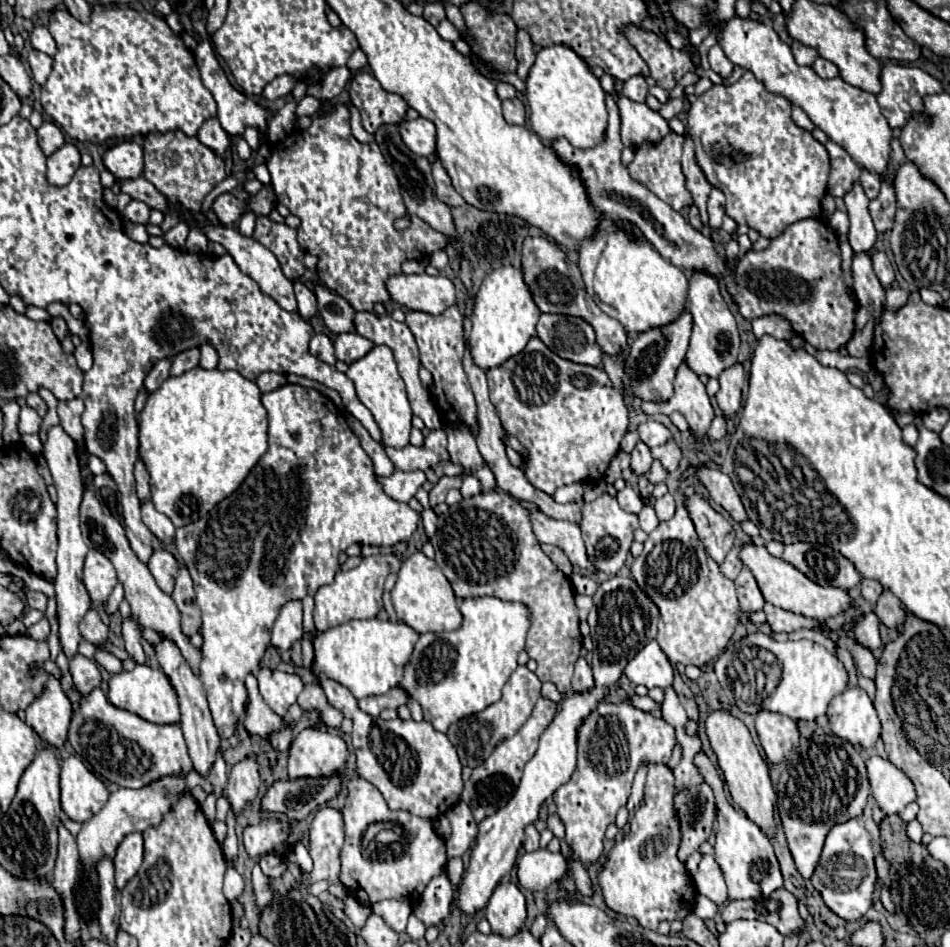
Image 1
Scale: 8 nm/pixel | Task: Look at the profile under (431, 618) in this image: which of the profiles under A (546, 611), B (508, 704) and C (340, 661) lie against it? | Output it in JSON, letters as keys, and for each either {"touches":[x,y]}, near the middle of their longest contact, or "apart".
{"A":{"touches":[446,579]},"B":"apart","C":{"touches":[410,627]}}

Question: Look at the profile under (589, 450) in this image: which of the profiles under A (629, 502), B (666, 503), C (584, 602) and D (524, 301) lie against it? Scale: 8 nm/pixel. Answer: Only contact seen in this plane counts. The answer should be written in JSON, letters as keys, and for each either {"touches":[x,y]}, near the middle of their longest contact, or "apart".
{"A":"apart","B":"apart","C":"apart","D":{"touches":[512,356]}}

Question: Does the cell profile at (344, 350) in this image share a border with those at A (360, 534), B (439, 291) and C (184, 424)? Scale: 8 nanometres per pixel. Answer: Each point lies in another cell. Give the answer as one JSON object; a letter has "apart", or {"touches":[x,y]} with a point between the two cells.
{"A":"apart","B":"apart","C":"apart"}

